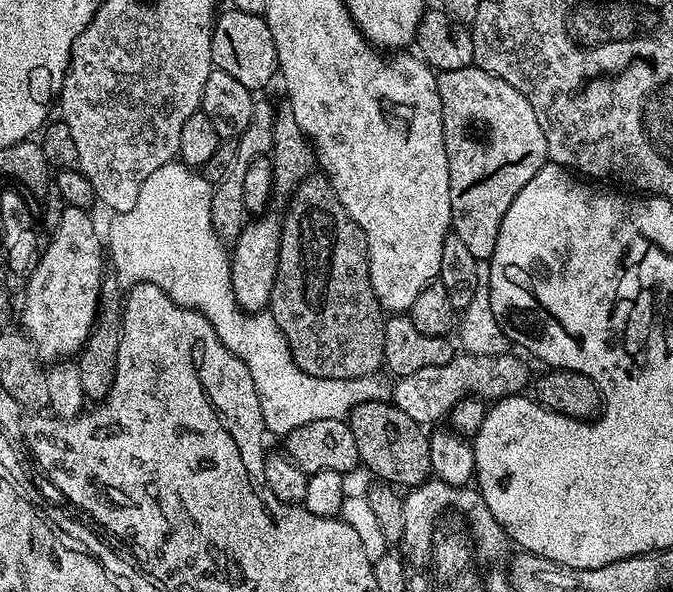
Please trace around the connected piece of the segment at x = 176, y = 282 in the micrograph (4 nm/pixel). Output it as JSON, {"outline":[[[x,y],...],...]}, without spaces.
{"outline":[[[183,162],[158,166],[158,170],[154,170],[146,182],[142,182],[138,190],[138,202],[134,202],[130,210],[119,213],[115,217],[116,221],[108,228],[108,236],[106,232],[106,252],[116,279],[124,286],[153,284],[163,290],[175,304],[201,312],[209,325],[214,326],[220,341],[244,363],[246,370],[250,370],[250,378],[254,378],[254,390],[258,390],[258,406],[262,410],[265,429],[279,438],[286,437],[298,427],[322,419],[344,420],[352,413],[354,406],[367,400],[388,400],[389,381],[379,380],[381,377],[376,374],[349,380],[318,378],[306,374],[292,359],[288,340],[282,334],[278,322],[274,322],[271,311],[253,314],[238,306],[232,285],[230,252],[212,228],[211,205],[212,188],[199,171],[189,168]]]}

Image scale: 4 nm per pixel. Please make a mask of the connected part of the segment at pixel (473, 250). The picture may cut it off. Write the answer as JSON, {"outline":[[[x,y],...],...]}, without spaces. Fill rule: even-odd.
{"outline":[[[473,66],[462,70],[441,72],[436,77],[436,85],[438,94],[442,98],[442,134],[446,142],[446,162],[450,166],[451,231],[458,238],[462,238],[462,243],[470,249],[470,254],[474,254],[477,262],[487,262],[492,259],[494,246],[498,246],[498,230],[502,230],[502,218],[506,218],[506,210],[510,210],[510,202],[514,202],[514,198],[518,198],[519,192],[522,191],[522,186],[526,186],[526,182],[530,182],[530,178],[534,178],[534,174],[538,174],[538,170],[542,170],[542,166],[549,163],[546,134],[542,134],[542,126],[538,126],[534,106],[530,106],[530,102],[526,102],[526,98],[522,94],[518,94],[518,90],[514,90],[514,86],[502,82],[502,78],[498,78],[486,70]]]}

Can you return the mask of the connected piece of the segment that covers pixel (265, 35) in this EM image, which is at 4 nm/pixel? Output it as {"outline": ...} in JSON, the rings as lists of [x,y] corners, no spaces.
{"outline":[[[234,7],[227,11],[221,11],[212,25],[213,65],[219,71],[230,74],[230,78],[238,78],[238,82],[250,90],[264,88],[278,76],[278,54],[268,21],[263,16],[246,14]]]}

